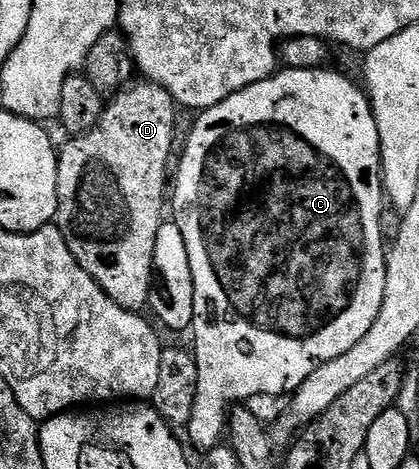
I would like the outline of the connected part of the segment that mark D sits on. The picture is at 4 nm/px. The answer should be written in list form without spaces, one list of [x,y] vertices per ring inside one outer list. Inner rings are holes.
[[[134,82],[112,96],[108,100],[105,112],[99,117],[97,124],[85,135],[72,136],[68,140],[69,144],[65,148],[62,146],[57,156],[57,218],[55,226],[63,233],[71,253],[75,253],[75,261],[79,261],[79,265],[83,265],[83,269],[87,269],[87,273],[91,273],[91,277],[101,286],[103,293],[107,293],[107,297],[111,297],[111,301],[115,301],[115,305],[119,305],[128,311],[144,312],[146,310],[144,307],[149,303],[149,290],[155,287],[155,268],[153,266],[155,261],[155,237],[159,237],[159,229],[163,222],[161,214],[164,211],[166,214],[167,211],[165,178],[168,175],[170,178],[171,175],[169,154],[171,153],[171,137],[175,129],[177,113],[178,108],[167,93],[167,89],[163,89],[158,83]]]

